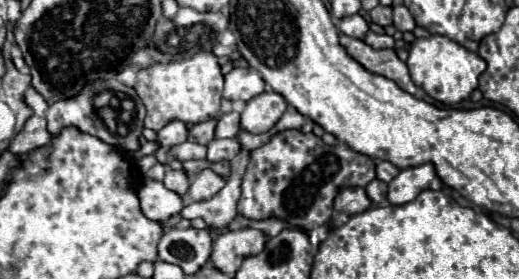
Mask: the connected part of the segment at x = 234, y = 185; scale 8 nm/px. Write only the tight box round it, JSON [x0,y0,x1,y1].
[161,151,250,229]

